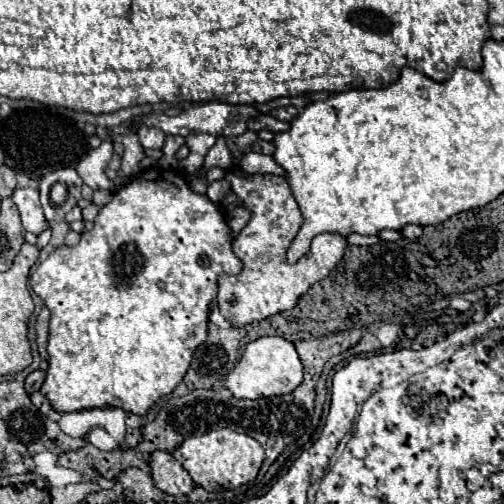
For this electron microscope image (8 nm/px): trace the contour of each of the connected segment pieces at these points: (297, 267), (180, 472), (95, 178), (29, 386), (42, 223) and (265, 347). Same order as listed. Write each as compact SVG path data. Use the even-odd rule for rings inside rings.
M233 168L225 174L225 180L231 184L231 192L241 200L241 206L251 212L249 222L231 242L231 250L243 262L243 270L237 276L221 276L217 294L221 314L233 328L241 328L253 320L261 322L273 314L295 308L297 300L337 266L347 246L347 238L339 234L319 234L297 264L287 264L285 252L297 234L297 228L301 228L301 212L285 178L275 174L245 174L243 170Z
M153 452L151 456L151 478L155 486L171 496L183 496L193 490L193 480L189 472L169 454L169 452Z
M103 140L99 148L89 150L89 154L77 164L79 176L93 190L109 188L109 178L105 176L105 168L107 168L111 156L113 156L113 144L109 140Z
M43 370L31 372L31 374L25 378L25 392L27 392L27 394L33 394L35 390L41 388L43 380L45 380L45 372L43 372Z
M17 188L15 194L11 196L11 200L17 204L17 208L21 212L23 228L27 232L33 232L39 236L47 228L47 220L41 212L37 188Z
M265 336L257 338L247 344L241 360L235 364L235 368L225 378L225 388L235 398L271 398L271 396L283 396L293 392L303 380L303 364L299 360L299 354L291 342L279 336Z

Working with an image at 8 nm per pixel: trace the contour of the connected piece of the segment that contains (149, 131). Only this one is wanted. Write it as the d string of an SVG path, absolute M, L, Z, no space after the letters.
M141 126L139 132L139 142L143 144L143 148L163 148L165 142L165 134L159 128L149 128L149 126Z

